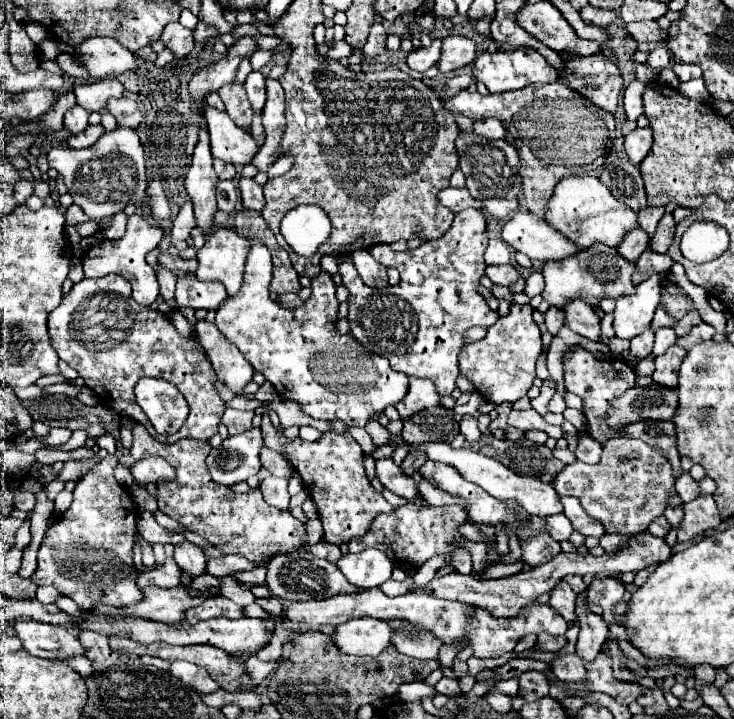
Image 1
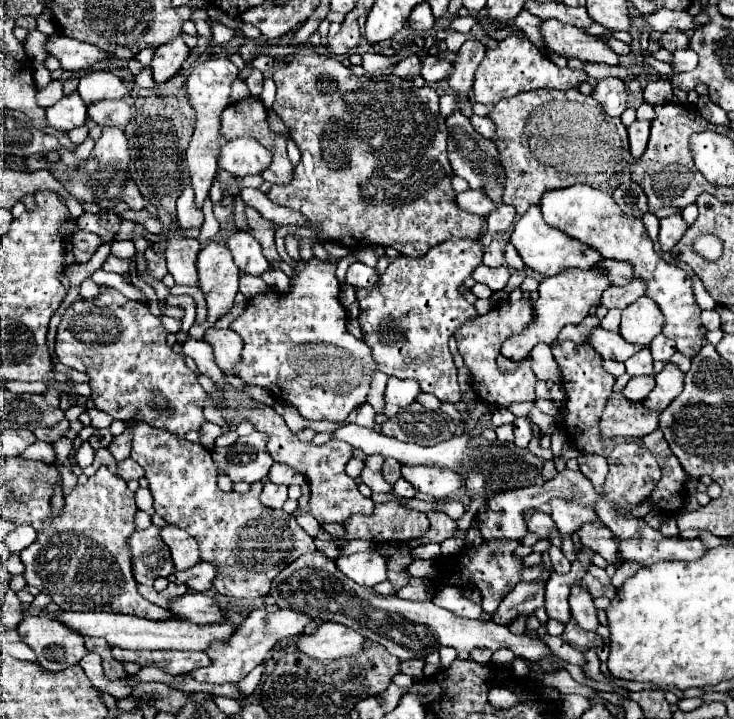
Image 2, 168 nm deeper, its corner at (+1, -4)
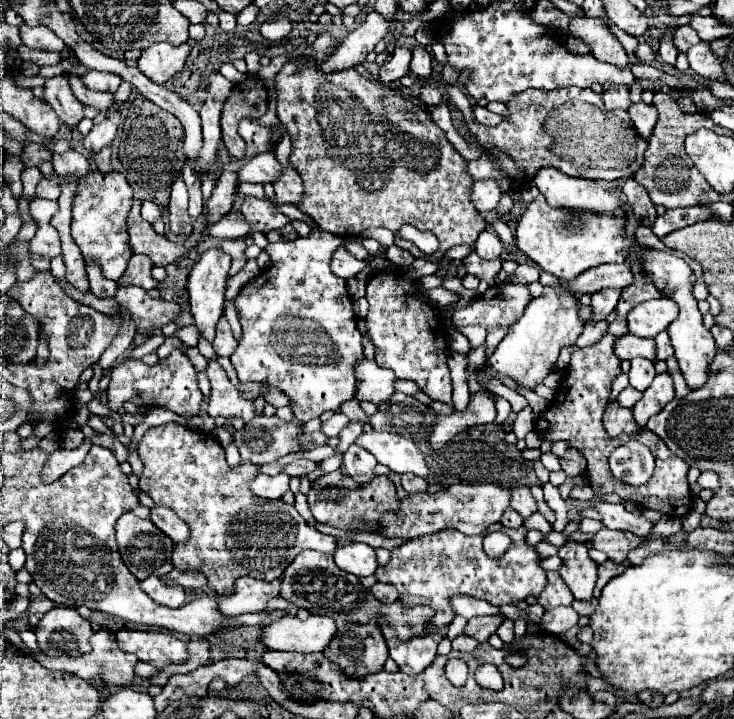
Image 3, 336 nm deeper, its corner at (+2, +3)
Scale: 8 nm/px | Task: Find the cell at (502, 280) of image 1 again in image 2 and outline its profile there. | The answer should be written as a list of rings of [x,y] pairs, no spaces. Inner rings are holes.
[[[480,264],[480,266],[474,270],[472,278],[474,278],[476,282],[486,284],[488,288],[492,288],[492,290],[496,292],[496,290],[502,290],[502,288],[506,286],[506,282],[508,282],[508,278],[510,278],[510,270],[508,270],[508,266],[490,268],[490,266]]]

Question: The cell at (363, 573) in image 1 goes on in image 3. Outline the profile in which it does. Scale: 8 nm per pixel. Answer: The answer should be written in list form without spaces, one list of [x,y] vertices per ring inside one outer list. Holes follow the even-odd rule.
[[[349,543],[335,549],[335,565],[355,577],[373,575],[377,569],[375,549],[365,543]]]

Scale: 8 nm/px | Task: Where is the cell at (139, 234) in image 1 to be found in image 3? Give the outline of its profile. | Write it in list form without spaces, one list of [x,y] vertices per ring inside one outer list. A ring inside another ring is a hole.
[[[87,173],[77,181],[77,191],[73,195],[73,221],[71,221],[71,235],[73,241],[79,245],[81,255],[85,261],[95,261],[105,279],[117,281],[121,273],[127,269],[127,263],[133,255],[129,247],[129,233],[127,233],[127,215],[133,201],[133,189],[129,187],[127,179],[121,173]]]

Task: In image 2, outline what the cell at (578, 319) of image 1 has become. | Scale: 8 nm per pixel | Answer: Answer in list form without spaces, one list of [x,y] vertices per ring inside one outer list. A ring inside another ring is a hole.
[[[596,326],[590,332],[588,344],[604,358],[604,360],[618,360],[618,362],[626,362],[632,354],[636,354],[642,346],[634,346],[628,344],[618,332],[606,332],[604,328]]]

